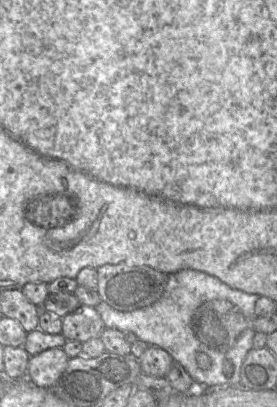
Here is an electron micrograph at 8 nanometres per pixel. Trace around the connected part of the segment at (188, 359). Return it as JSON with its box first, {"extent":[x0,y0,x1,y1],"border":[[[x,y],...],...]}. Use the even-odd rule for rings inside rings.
{"extent":[94,269,260,388],"border":[[[183,269],[173,274],[168,274],[167,286],[159,300],[153,304],[132,311],[120,311],[114,309],[106,302],[101,301],[94,308],[101,316],[106,328],[113,328],[125,332],[132,332],[138,340],[144,341],[149,346],[157,346],[168,352],[174,362],[184,367],[195,382],[196,388],[223,388],[225,386],[239,386],[241,366],[248,352],[253,349],[255,331],[244,330],[238,337],[233,347],[226,353],[212,350],[199,341],[192,329],[192,318],[196,309],[204,302],[214,299],[228,300],[236,305],[247,318],[257,317],[255,303],[260,298],[259,294],[246,293],[231,288],[217,277],[205,272]],[[205,353],[211,360],[208,370],[199,368],[196,355]],[[229,360],[234,365],[234,372],[230,377],[225,376],[223,365]]]}

